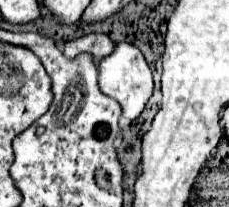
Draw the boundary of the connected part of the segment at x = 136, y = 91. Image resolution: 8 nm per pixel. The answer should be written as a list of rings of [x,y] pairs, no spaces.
[[[119,42],[119,44],[115,44],[113,54],[109,54],[109,58],[103,58],[97,64],[97,68],[99,68],[101,92],[115,98],[121,104],[125,118],[135,120],[143,112],[143,108],[145,108],[145,104],[153,92],[151,70],[149,70],[149,64],[147,64],[145,56],[141,54],[141,50],[129,42]]]

